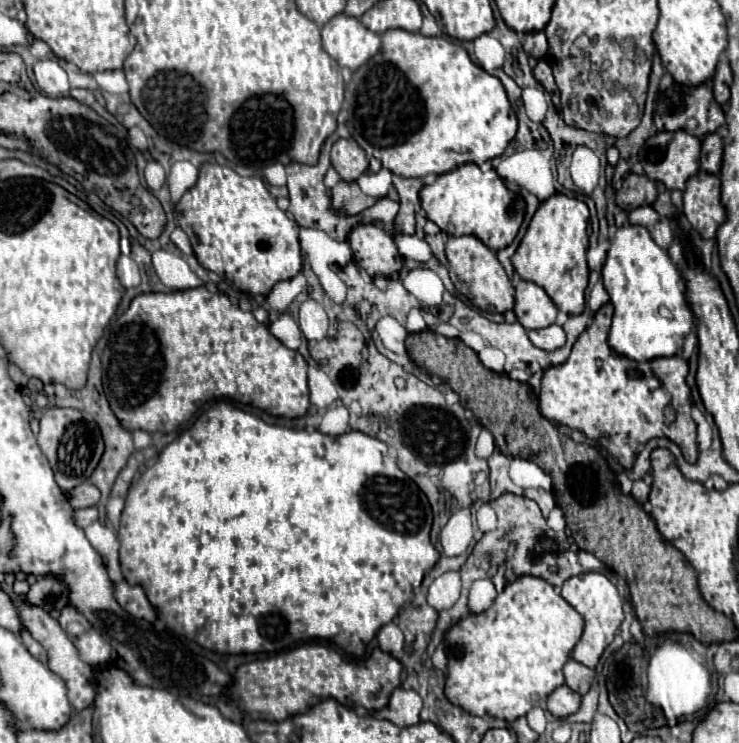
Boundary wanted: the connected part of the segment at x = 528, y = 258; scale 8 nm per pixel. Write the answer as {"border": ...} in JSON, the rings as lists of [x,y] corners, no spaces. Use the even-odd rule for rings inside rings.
{"border":[[[554,194],[540,202],[512,264],[522,280],[536,282],[546,288],[546,294],[566,314],[580,314],[584,310],[584,292],[588,286],[588,206],[582,200],[566,194]]]}

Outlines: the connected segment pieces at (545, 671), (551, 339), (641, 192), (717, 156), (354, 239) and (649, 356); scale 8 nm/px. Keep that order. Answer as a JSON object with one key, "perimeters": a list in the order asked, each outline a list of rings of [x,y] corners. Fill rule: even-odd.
{"perimeters":[[[[520,576],[498,594],[486,612],[470,614],[448,630],[444,638],[448,656],[446,698],[474,716],[492,716],[506,722],[526,716],[534,706],[546,708],[546,698],[564,684],[562,668],[580,640],[582,630],[582,616],[560,594],[556,594],[546,580]]],[[[558,324],[540,328],[540,330],[530,330],[528,338],[536,348],[542,348],[542,350],[556,350],[556,348],[562,348],[562,344],[566,342],[566,334]]],[[[628,174],[624,178],[622,188],[616,192],[616,204],[622,210],[630,212],[630,210],[634,210],[638,206],[652,204],[656,200],[656,196],[658,196],[658,190],[656,190],[654,182],[648,176]]],[[[714,132],[702,140],[702,170],[710,174],[720,174],[722,166],[722,138]]],[[[358,224],[348,234],[354,262],[374,276],[394,276],[402,268],[402,256],[392,236],[374,224]]],[[[618,228],[602,268],[602,282],[614,304],[608,346],[616,354],[640,362],[676,356],[682,350],[684,338],[694,328],[694,314],[684,298],[686,286],[680,278],[680,272],[672,264],[668,252],[654,244],[646,228]],[[660,306],[666,306],[672,318],[660,316]]]]}

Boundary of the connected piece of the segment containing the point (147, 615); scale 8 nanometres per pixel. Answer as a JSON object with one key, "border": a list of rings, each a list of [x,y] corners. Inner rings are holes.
{"border":[[[126,580],[116,584],[116,600],[122,604],[126,612],[130,612],[134,618],[142,618],[146,622],[156,620],[156,610],[148,602],[142,586],[130,586]]]}

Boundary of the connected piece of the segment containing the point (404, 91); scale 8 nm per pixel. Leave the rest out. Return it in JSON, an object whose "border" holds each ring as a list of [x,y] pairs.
{"border":[[[386,30],[382,34],[382,48],[370,58],[368,68],[364,82],[358,86],[356,116],[362,124],[364,138],[374,146],[374,158],[398,176],[422,178],[428,174],[444,174],[468,162],[480,166],[486,160],[502,156],[516,136],[516,114],[506,98],[502,82],[476,66],[462,46],[446,38]]]}

